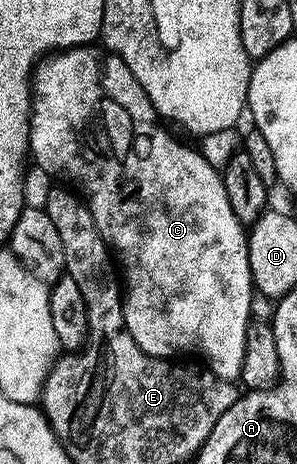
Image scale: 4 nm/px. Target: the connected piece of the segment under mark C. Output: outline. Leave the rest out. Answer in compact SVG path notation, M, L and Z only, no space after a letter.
M93 45L71 47L68 51L50 54L44 61L38 63L34 70L29 112L29 149L32 162L37 162L49 175L65 175L64 182L76 188L89 204L95 225L106 243L118 256L122 255L119 263L123 268L127 286L123 291L121 317L123 326L131 333L135 345L139 345L143 353L156 359L172 360L177 357L173 355L189 355L192 351L197 355L206 355L209 358L207 360L209 370L224 379L237 381L240 380L243 369L244 349L247 346L247 333L251 322L249 314L253 311L253 297L255 298L251 265L248 263L247 231L235 217L231 209L231 201L227 201L227 189L222 172L206 161L200 150L193 148L192 151L191 148L184 147L183 144L172 139L160 125L162 126L157 110L151 105L147 93L139 85L139 81L135 81L131 69L127 69L127 65L118 55L106 54L101 49L96 51Z

